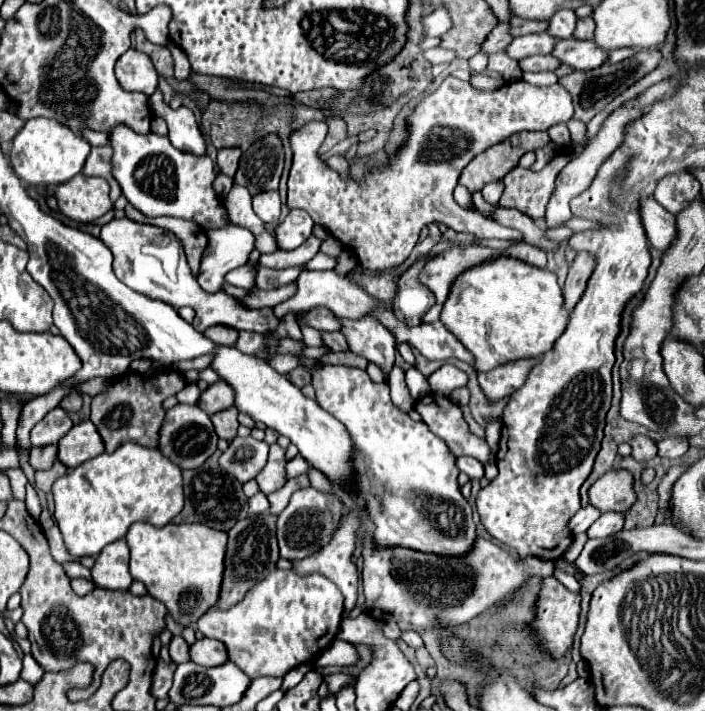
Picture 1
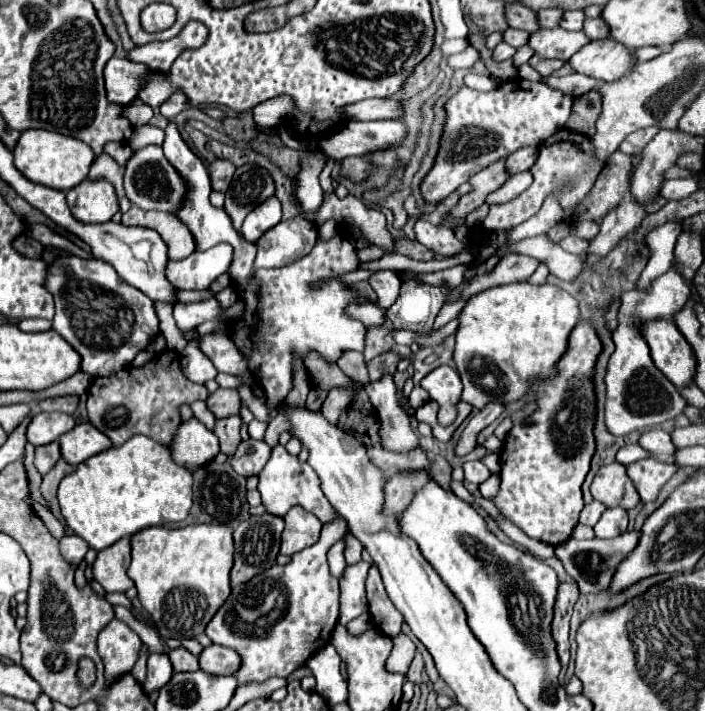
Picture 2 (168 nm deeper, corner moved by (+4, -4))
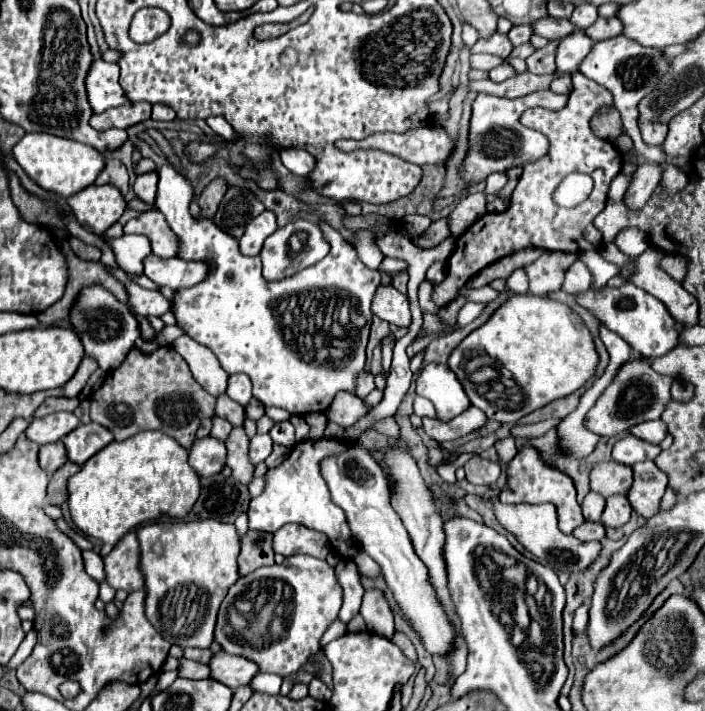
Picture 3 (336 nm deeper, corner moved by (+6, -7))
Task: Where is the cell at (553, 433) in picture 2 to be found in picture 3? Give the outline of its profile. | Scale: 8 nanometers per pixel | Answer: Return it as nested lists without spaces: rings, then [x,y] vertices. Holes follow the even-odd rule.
[[[525,444],[517,456],[509,462],[507,468],[507,488],[501,496],[503,504],[541,504],[541,502],[553,502],[557,506],[559,514],[559,530],[563,534],[571,534],[585,518],[581,514],[581,506],[577,504],[577,492],[571,476],[567,476],[563,470],[551,466],[543,460],[541,452],[529,444]]]

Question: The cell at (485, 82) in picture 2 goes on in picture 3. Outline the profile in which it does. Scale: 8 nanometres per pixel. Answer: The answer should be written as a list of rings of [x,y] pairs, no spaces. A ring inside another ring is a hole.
[[[503,64],[503,66],[493,68],[493,70],[489,72],[489,78],[491,78],[493,82],[503,82],[503,80],[511,78],[513,74],[515,74],[515,72],[509,68],[509,64]]]

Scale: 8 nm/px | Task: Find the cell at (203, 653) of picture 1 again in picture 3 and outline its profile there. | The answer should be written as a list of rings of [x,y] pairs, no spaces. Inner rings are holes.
[[[217,652],[211,662],[211,678],[217,682],[223,682],[229,688],[237,688],[237,686],[245,686],[251,682],[251,678],[259,672],[259,668],[255,666],[255,662],[243,658],[243,656],[231,656],[227,652]]]

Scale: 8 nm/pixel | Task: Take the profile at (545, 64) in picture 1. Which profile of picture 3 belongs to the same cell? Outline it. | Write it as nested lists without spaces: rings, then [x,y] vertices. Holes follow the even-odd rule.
[[[549,42],[545,48],[533,52],[525,62],[531,74],[555,74],[555,46],[557,42]]]

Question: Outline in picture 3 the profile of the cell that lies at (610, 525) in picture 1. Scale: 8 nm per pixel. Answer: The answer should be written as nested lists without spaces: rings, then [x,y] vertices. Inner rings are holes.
[[[609,498],[607,500],[607,506],[603,510],[603,516],[601,516],[601,524],[607,526],[607,528],[621,528],[623,524],[629,522],[629,516],[631,516],[631,504],[627,498]]]

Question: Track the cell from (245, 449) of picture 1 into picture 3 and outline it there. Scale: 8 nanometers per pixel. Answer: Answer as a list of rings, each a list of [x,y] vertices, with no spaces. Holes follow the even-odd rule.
[[[257,434],[255,438],[251,438],[249,442],[249,462],[255,466],[259,462],[263,462],[269,454],[271,454],[271,446],[273,446],[273,440],[269,438],[269,434]]]

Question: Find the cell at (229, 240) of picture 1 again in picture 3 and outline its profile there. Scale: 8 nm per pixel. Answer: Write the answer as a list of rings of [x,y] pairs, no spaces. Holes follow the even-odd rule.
[[[155,254],[147,256],[145,276],[149,276],[159,286],[169,286],[173,290],[189,288],[203,282],[209,274],[207,262],[187,262],[179,256],[175,258],[159,258]]]

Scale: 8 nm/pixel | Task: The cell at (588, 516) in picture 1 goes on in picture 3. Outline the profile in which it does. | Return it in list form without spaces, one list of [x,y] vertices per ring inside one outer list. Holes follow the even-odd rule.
[[[589,492],[581,504],[583,508],[583,516],[585,520],[591,520],[591,522],[599,522],[601,520],[601,514],[605,510],[605,498],[601,494],[593,494]]]

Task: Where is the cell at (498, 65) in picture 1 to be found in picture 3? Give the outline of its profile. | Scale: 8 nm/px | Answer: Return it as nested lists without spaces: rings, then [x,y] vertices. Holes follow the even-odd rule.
[[[495,32],[489,40],[481,40],[470,47],[472,54],[487,52],[487,54],[493,54],[499,58],[507,58],[511,54],[511,50],[513,50],[513,46],[511,46],[509,38],[499,32]]]

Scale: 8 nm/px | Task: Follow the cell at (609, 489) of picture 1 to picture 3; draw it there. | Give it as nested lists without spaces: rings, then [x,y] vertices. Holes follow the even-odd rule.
[[[601,462],[591,472],[591,490],[603,498],[621,494],[627,496],[633,482],[631,468],[619,462]]]

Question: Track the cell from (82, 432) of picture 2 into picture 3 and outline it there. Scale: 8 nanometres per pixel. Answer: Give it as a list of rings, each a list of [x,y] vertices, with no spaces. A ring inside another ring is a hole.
[[[95,422],[81,424],[71,434],[67,434],[67,438],[63,438],[67,458],[79,466],[87,462],[93,454],[97,454],[101,448],[105,448],[109,442],[113,442],[113,434]]]

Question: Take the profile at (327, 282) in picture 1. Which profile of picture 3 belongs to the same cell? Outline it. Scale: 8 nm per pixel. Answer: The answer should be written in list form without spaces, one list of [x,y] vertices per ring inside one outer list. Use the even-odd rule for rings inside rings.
[[[467,302],[461,310],[459,310],[459,314],[457,314],[457,324],[459,326],[467,326],[473,318],[477,318],[479,314],[481,314],[481,310],[483,310],[483,306],[485,304],[475,304],[475,302]]]

